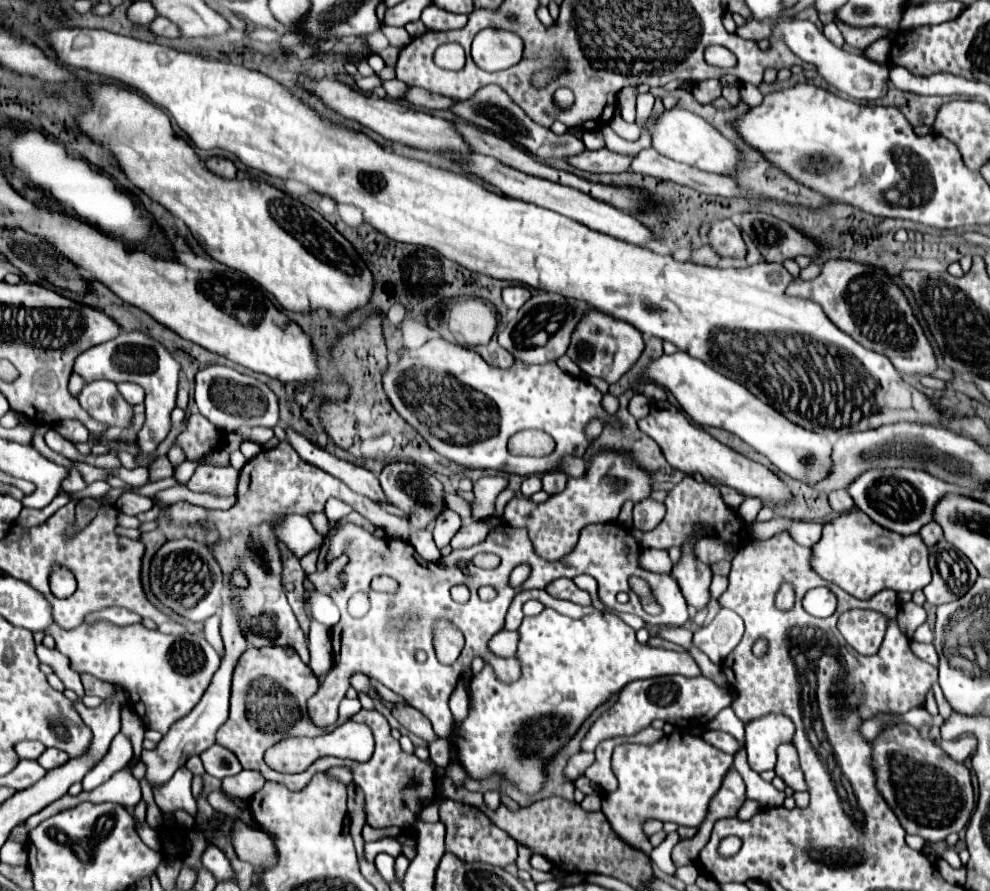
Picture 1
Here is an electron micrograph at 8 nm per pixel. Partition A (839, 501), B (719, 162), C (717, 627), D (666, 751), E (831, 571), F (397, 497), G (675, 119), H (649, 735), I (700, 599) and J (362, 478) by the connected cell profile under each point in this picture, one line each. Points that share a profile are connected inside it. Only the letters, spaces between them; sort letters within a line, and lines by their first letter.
A
B G
C
D
E
F
H
I
J

